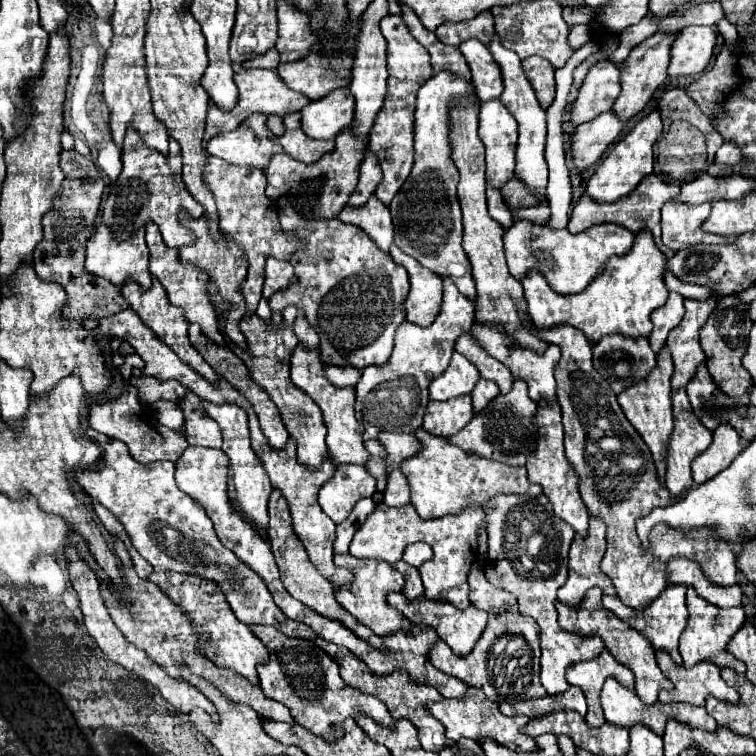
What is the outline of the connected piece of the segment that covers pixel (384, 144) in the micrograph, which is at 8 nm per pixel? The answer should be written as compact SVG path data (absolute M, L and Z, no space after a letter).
M387 15L381 21L383 37L389 43L387 49L387 67L389 67L389 81L387 81L387 97L383 109L377 113L375 123L369 133L369 149L377 157L383 169L383 181L379 183L375 195L389 205L395 193L401 189L405 179L413 167L413 111L415 111L415 93L419 87L431 77L431 63L429 53L411 37L409 29L405 27L401 15Z

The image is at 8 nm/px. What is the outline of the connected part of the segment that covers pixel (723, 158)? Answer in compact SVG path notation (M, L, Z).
M725 141L725 143L719 147L717 155L715 155L715 163L737 165L739 161L741 161L741 153L739 153L737 145L731 145L731 141Z

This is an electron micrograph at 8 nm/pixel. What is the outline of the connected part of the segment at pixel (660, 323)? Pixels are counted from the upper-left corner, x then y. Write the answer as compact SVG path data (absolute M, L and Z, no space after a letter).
M675 291L669 293L669 299L663 307L655 309L655 313L651 313L651 321L653 321L653 331L649 335L649 343L651 343L651 349L657 353L665 341L667 341L667 335L673 327L677 327L683 319L683 297Z

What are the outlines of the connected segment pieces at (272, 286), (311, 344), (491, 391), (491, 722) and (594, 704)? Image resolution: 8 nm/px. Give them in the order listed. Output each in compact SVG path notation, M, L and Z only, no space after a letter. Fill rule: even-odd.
M269 257L269 263L265 267L265 283L263 283L263 297L269 299L275 291L289 285L293 277L293 265L289 261L279 261L275 257Z
M299 309L297 319L295 319L295 335L299 337L299 341L301 341L307 349L313 349L319 345L320 339L318 333L307 323L305 313L303 313L301 309Z
M481 379L481 381L475 385L475 389L471 391L473 413L481 413L481 411L489 405L489 401L493 401L497 395L499 395L499 387L497 387L495 383L491 383L491 381L483 381L483 379Z
M469 687L465 697L461 699L443 699L443 701L433 701L433 703L427 703L425 709L445 725L447 729L447 737L457 741L461 737L467 737L467 739L495 739L497 743L509 747L511 751L535 751L535 743L533 743L533 737L525 735L521 731L521 727L517 725L515 717L507 717L503 713L499 713L499 707L495 701L489 701L485 697L485 693L477 687Z
M603 649L595 659L583 661L583 663L575 663L567 669L567 683L569 685L577 685L587 699L589 711L585 715L585 721L591 727L599 727L605 723L603 717L603 709L599 705L599 693L603 687L603 681L607 677L615 677L617 681L621 681L627 687L633 687L633 671L625 665L621 665L619 661L615 661L615 657Z

